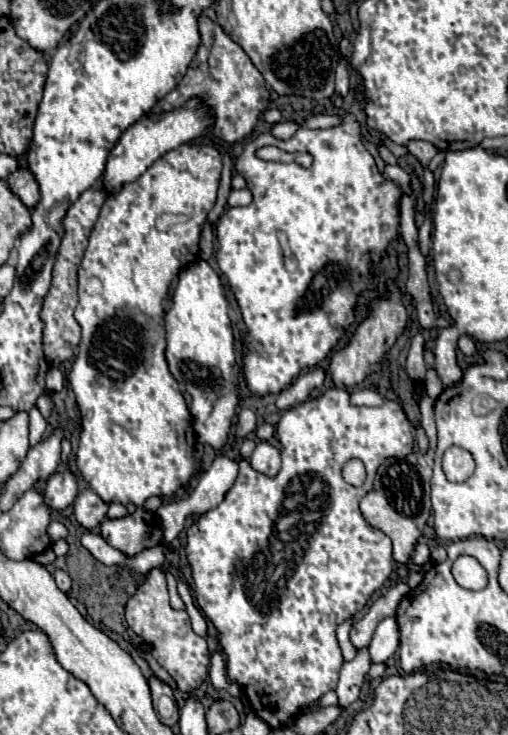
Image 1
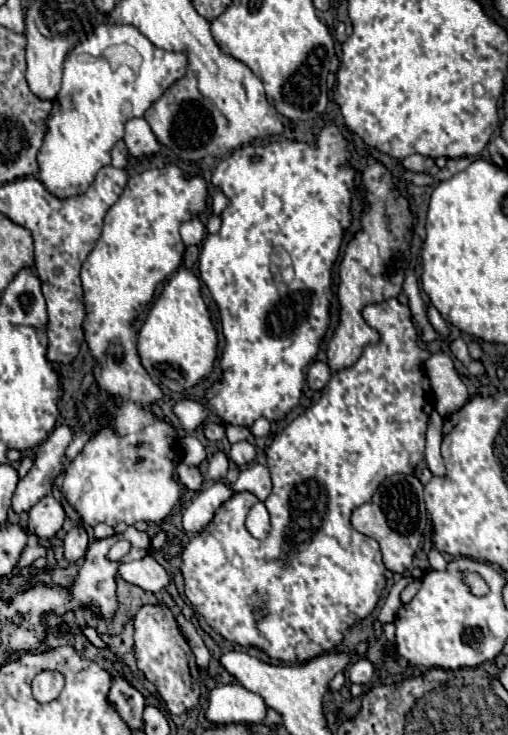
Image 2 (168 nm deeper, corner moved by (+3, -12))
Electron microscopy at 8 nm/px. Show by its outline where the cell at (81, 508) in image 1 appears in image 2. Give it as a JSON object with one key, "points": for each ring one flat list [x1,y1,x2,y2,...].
{"points":[[79,526,79,528,69,530,69,532,67,532,67,538,63,540,65,558,67,558,69,562,77,562,79,558,83,558,85,552,87,552,87,542,89,542,89,538,87,538,85,528]]}

